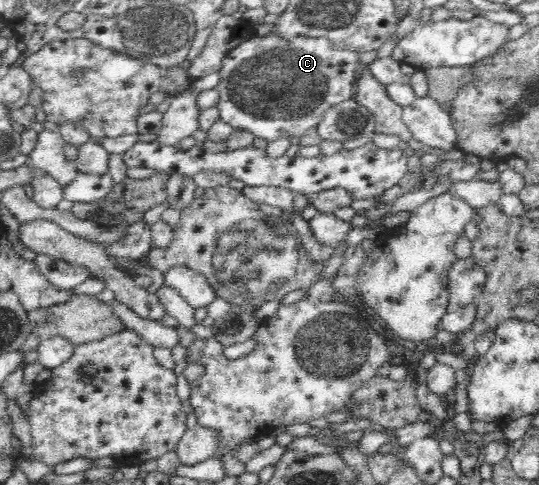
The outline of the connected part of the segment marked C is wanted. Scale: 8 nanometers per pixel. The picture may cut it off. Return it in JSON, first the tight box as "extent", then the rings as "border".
{"extent":[217,34,360,141],"border":[[[268,34],[266,36],[254,36],[234,47],[226,57],[224,57],[220,69],[220,83],[218,83],[218,90],[220,90],[220,99],[217,108],[220,111],[219,117],[226,120],[233,128],[244,128],[254,132],[255,137],[262,138],[269,141],[281,139],[283,137],[291,139],[293,137],[300,137],[308,128],[317,127],[322,121],[323,113],[331,107],[340,105],[346,100],[352,99],[355,94],[355,82],[360,68],[359,54],[350,49],[342,49],[332,47],[331,43],[326,38],[295,38],[292,41],[276,40],[274,35]]]}

